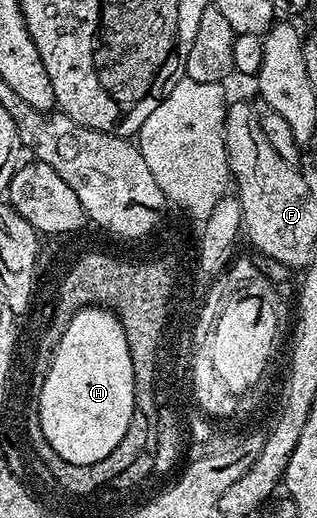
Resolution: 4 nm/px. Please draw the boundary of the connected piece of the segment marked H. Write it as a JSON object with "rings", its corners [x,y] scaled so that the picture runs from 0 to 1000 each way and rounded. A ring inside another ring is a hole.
{"rings":[[[312,589],[268,591],[243,600],[192,645],[132,745],[139,764],[123,776],[132,834],[158,865],[170,865],[170,873],[183,873],[196,888],[259,902],[265,896],[325,888],[372,863],[372,853],[394,842],[410,820],[413,799],[432,792],[423,722],[397,641],[388,639],[388,625],[369,608]]]}

